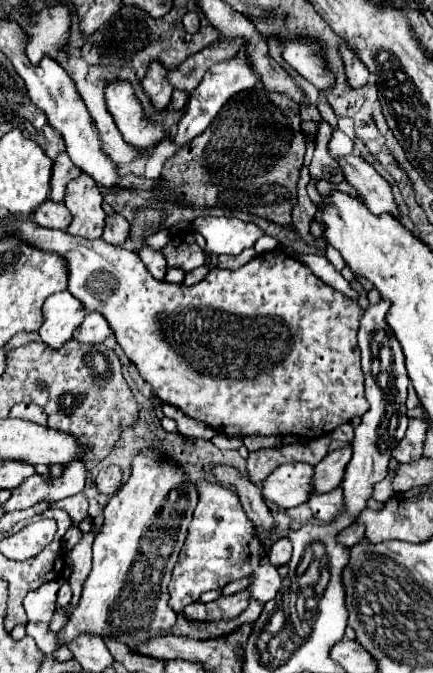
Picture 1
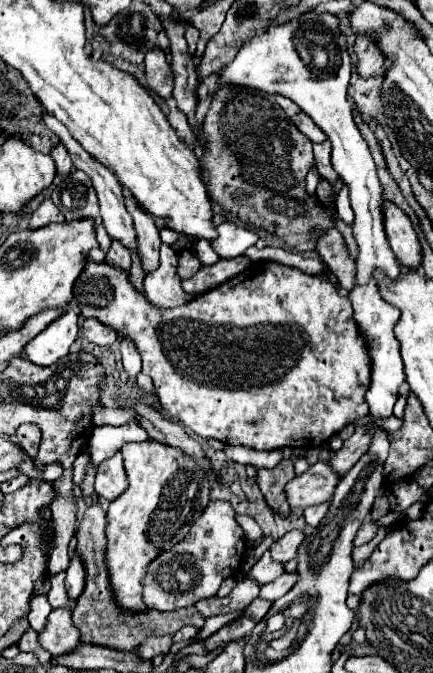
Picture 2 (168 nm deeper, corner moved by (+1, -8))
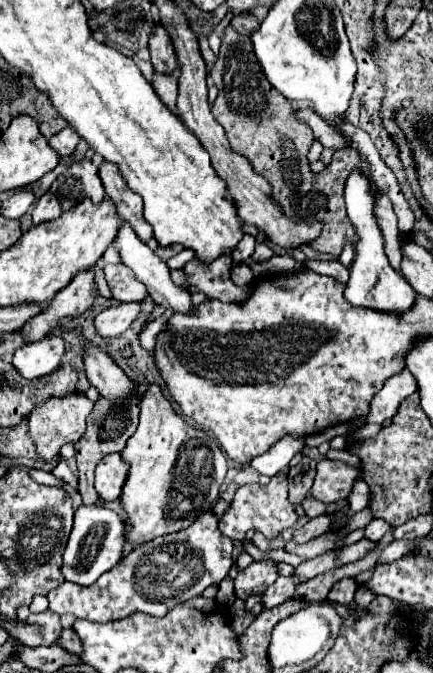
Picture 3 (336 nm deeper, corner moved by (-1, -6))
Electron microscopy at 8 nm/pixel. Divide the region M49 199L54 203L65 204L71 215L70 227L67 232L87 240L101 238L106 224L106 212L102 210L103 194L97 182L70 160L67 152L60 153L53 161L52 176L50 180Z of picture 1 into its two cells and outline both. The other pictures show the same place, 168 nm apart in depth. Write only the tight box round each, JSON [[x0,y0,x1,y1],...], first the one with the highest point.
[[49,152,82,203],[63,173,107,240]]

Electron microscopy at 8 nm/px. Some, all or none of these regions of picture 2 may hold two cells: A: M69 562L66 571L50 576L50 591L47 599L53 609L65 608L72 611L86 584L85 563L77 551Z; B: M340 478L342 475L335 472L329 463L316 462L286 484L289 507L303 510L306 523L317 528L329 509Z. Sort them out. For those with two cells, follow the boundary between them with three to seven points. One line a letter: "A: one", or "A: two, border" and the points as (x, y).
A: two, border (65, 571), (63, 582), (66, 593), (71, 598), (77, 599)
B: two, border (329, 503), (316, 503), (302, 509)

